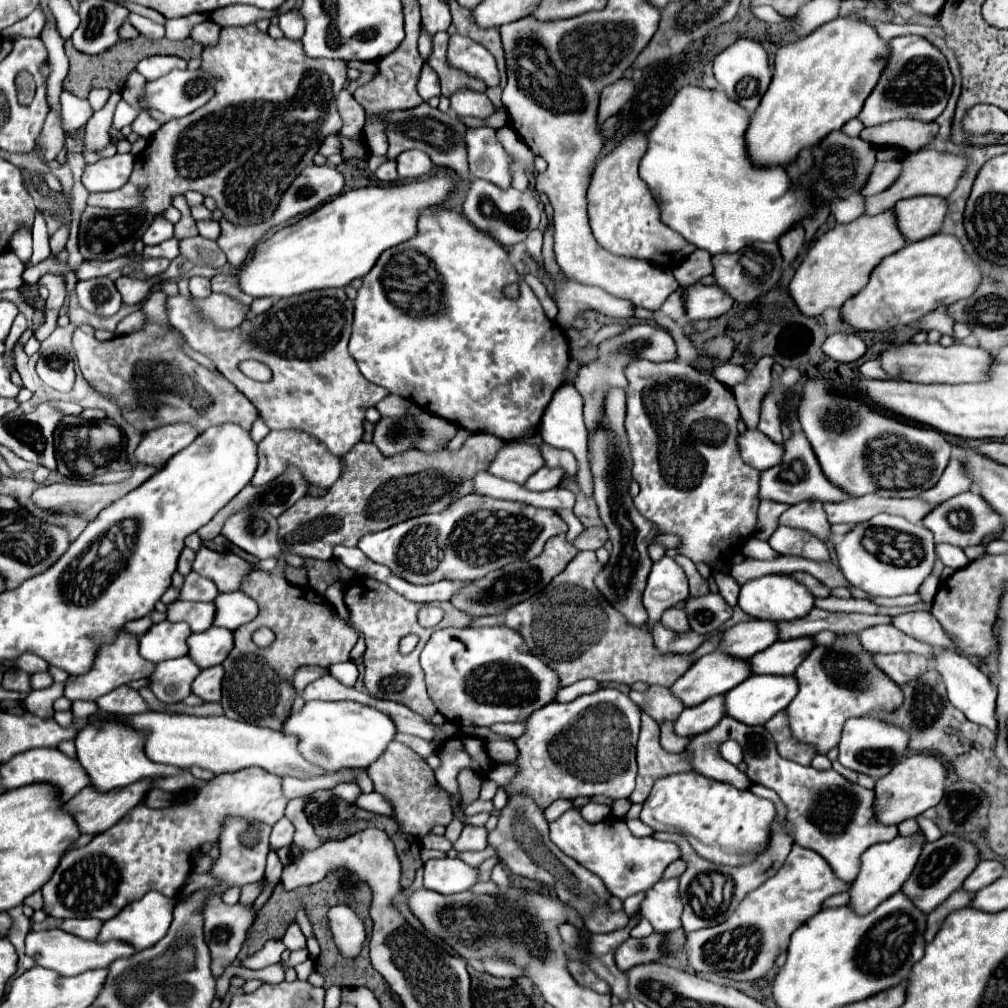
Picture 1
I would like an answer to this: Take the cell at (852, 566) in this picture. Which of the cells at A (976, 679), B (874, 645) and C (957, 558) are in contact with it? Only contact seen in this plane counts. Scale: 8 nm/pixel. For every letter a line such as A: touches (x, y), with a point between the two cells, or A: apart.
A: apart
B: apart
C: touches (935, 552)

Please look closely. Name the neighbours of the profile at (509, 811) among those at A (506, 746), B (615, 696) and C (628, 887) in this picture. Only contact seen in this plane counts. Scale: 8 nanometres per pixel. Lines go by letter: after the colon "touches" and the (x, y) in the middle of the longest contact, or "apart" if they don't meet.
A: apart
B: touches (530, 796)
C: touches (577, 861)

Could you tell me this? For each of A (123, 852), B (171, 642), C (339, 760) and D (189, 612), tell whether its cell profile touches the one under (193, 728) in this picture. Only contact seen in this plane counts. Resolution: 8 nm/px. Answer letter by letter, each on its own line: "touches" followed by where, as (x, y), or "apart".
A: touches (250, 767)
B: apart
C: touches (302, 753)
D: apart

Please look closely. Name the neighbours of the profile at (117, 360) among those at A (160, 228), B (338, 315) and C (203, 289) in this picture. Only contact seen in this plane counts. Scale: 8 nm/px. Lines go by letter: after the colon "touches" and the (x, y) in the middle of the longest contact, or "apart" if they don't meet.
A: apart
B: touches (239, 391)
C: apart

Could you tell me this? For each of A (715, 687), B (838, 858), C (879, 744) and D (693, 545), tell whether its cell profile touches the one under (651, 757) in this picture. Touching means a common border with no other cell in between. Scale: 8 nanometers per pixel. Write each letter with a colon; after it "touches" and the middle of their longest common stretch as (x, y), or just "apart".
A: apart
B: touches (690, 759)
C: apart
D: apart

